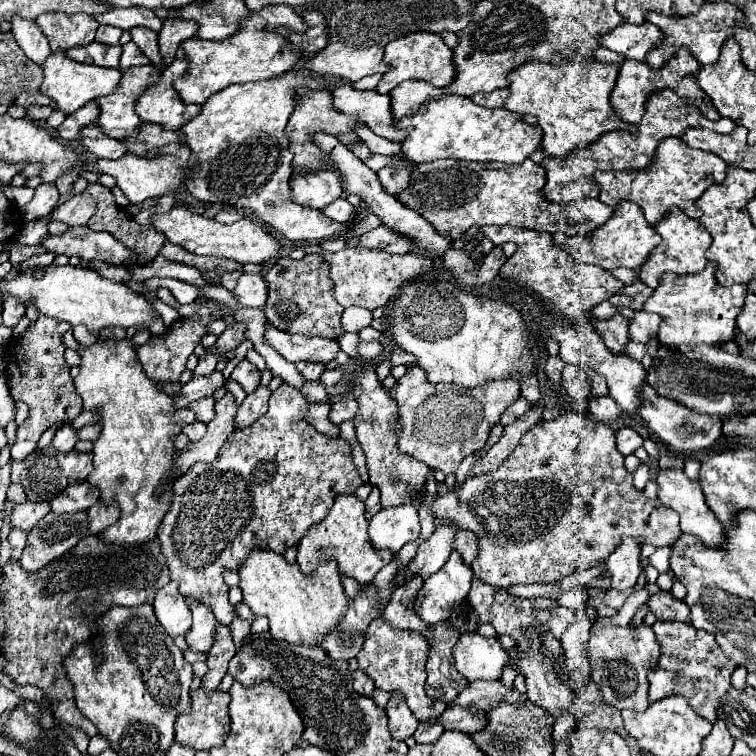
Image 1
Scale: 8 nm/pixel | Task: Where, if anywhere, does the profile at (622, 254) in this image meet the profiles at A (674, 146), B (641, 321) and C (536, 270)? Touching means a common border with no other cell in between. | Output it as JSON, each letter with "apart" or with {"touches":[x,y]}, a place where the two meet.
{"A":{"touches":[639,207]},"B":"apart","C":{"touches":[573,258]}}

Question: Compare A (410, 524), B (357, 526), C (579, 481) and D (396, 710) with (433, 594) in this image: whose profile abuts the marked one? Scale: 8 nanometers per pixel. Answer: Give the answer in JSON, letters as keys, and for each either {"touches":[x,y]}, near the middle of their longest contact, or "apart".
{"A":"apart","B":"apart","C":{"touches":[471,571]},"D":"apart"}

